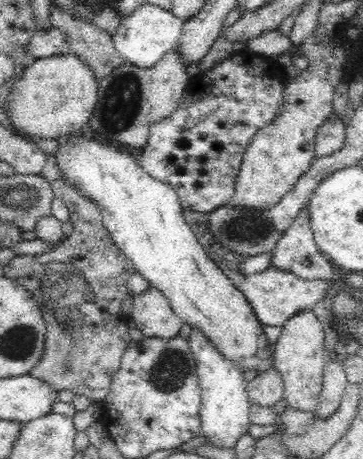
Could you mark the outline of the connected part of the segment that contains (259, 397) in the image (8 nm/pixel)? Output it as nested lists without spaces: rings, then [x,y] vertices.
[[[272,364],[248,381],[247,391],[249,391],[249,401],[273,406],[283,398],[285,391],[283,375]]]

